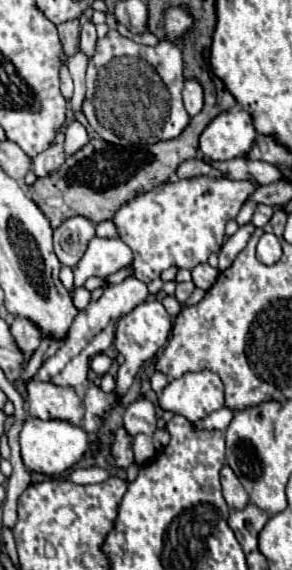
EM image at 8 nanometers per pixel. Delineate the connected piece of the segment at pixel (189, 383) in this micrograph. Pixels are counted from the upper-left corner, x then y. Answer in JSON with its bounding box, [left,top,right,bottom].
[159,371,223,421]

